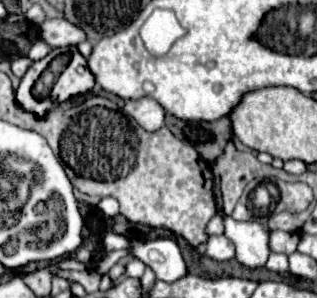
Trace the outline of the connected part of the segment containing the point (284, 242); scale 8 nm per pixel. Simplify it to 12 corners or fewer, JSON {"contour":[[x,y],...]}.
{"contour":[[284,230],[268,232],[270,252],[292,254],[298,234]]}

